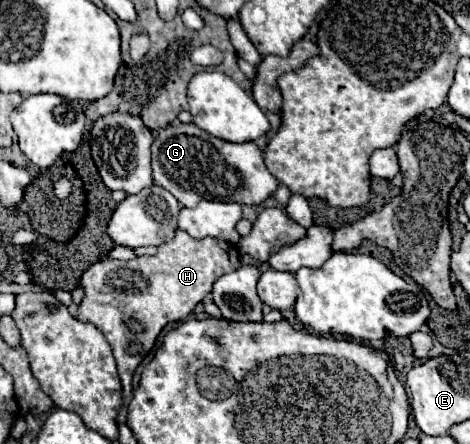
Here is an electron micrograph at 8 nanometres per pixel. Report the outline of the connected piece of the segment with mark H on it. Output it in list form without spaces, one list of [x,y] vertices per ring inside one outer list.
[[[178,230],[174,240],[158,248],[156,256],[138,256],[128,262],[104,258],[82,274],[84,298],[78,308],[78,320],[90,322],[102,330],[112,346],[124,388],[124,404],[118,412],[118,424],[126,422],[128,404],[132,400],[132,374],[142,358],[152,350],[160,330],[168,322],[186,320],[194,306],[212,292],[212,284],[236,268],[240,268],[240,254],[234,244],[210,236],[196,240]]]

